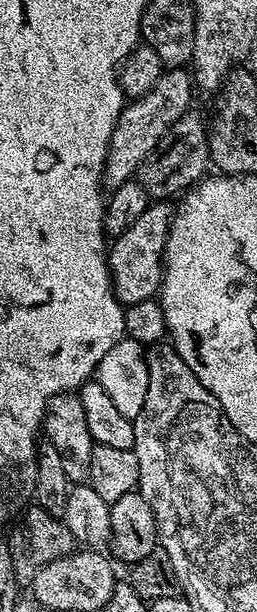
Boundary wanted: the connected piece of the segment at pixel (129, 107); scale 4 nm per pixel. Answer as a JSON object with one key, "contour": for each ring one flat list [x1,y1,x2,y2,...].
{"contour":[[169,68,150,90,146,90,146,94,125,103,106,154,102,181,105,189,122,186,122,182,133,179,139,173,142,162,146,162,146,158,156,149,162,134,166,134,166,130,170,130,170,126,174,126,174,122,178,122,178,118,193,107,192,92,193,77,184,68]]}

